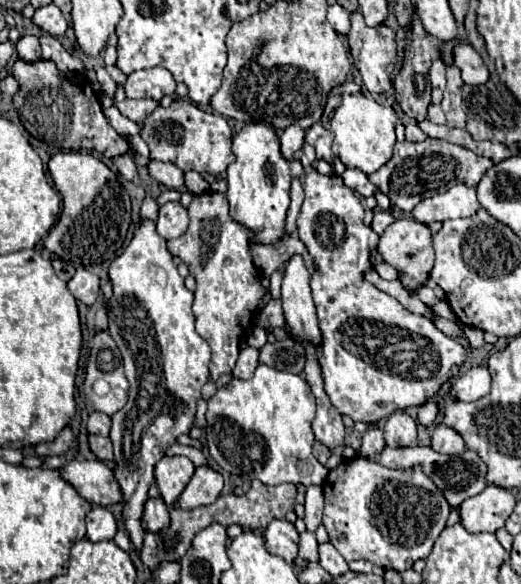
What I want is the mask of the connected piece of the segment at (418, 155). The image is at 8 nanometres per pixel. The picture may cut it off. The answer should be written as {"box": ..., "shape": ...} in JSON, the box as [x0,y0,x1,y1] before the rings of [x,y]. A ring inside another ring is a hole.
{"box":[369,137,493,211],"shape":[[[427,137],[421,143],[409,143],[409,141],[395,143],[393,157],[379,171],[369,175],[369,181],[373,181],[373,185],[381,193],[385,193],[393,205],[397,205],[403,211],[413,211],[425,197],[445,193],[459,183],[475,187],[477,181],[481,181],[481,177],[491,167],[493,167],[491,159],[479,157],[465,147]]]}

